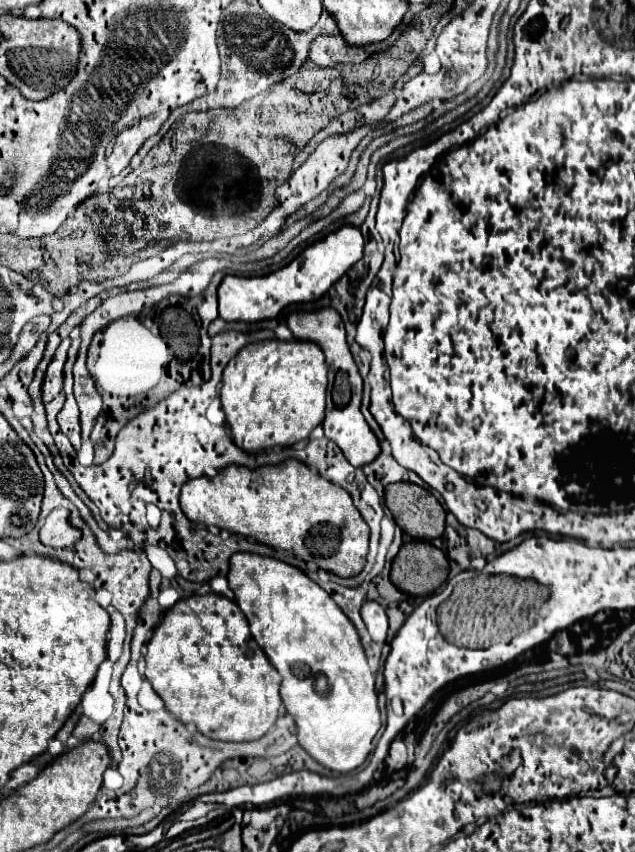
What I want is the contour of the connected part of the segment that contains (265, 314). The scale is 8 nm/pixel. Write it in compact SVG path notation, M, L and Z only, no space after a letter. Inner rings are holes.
M342 226L340 230L328 234L324 240L308 246L300 260L276 270L268 276L226 276L218 286L218 312L226 322L258 322L266 318L276 318L282 308L298 302L312 302L324 296L330 286L342 278L342 274L352 268L364 250L364 238L358 228Z

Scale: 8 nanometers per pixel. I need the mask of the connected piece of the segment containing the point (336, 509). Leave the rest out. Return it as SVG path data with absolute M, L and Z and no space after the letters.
M292 458L276 466L262 466L254 470L244 466L230 466L216 478L200 476L192 482L186 482L180 494L180 508L194 522L218 526L232 534L254 538L270 548L292 552L296 558L304 562L314 562L318 564L318 568L324 568L340 578L358 576L366 564L370 528L352 504L350 494L344 488L324 480L320 474L312 472L306 464Z

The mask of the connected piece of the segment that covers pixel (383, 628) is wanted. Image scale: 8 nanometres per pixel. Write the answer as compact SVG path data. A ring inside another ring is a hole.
M368 600L362 606L362 620L364 620L364 624L366 624L372 640L384 644L386 634L388 634L388 616L386 616L386 610L378 602L370 602Z

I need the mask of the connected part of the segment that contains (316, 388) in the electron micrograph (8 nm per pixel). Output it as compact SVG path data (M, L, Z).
M264 340L244 346L224 368L220 400L234 444L252 454L260 448L292 446L322 424L328 366L314 342Z

